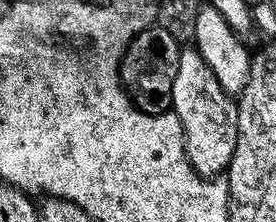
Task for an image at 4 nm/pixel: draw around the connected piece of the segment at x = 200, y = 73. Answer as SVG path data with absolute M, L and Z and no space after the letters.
M182 46L181 56L172 72L173 84L169 87L169 95L173 98L173 114L177 115L185 126L186 148L192 155L197 174L202 177L217 177L229 167L233 146L229 144L229 135L225 135L225 127L221 127L221 119L217 119L217 115L225 115L225 111L221 111L221 103L217 103L217 95L213 95L213 91L217 91L217 87L213 87L215 79L209 79L212 70L210 68L205 71L208 63L201 63L203 59L196 46Z

